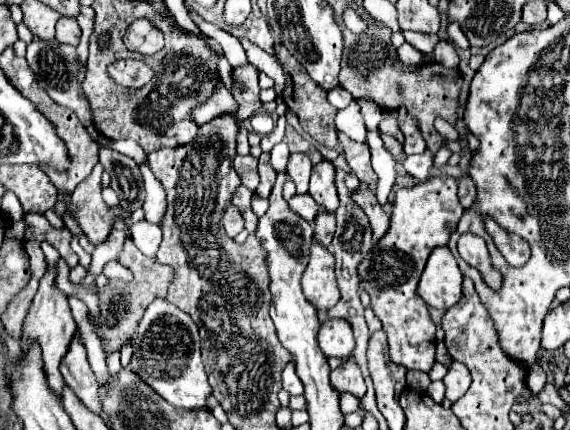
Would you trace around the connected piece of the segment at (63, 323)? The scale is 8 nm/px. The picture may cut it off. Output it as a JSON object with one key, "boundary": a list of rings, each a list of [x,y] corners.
{"boundary":[[[48,243],[42,245],[42,251],[44,251],[46,261],[48,261],[48,273],[42,277],[38,293],[36,293],[36,297],[32,301],[32,307],[30,307],[28,315],[26,315],[24,333],[26,333],[26,337],[34,337],[34,341],[40,343],[48,385],[54,389],[56,395],[60,395],[64,381],[62,381],[62,375],[58,373],[58,361],[64,357],[64,353],[68,349],[68,343],[70,343],[70,337],[76,333],[76,321],[74,321],[74,317],[70,313],[68,297],[56,287],[56,273],[54,271],[56,271],[56,263],[60,259],[60,253],[52,245],[48,245]]]}

